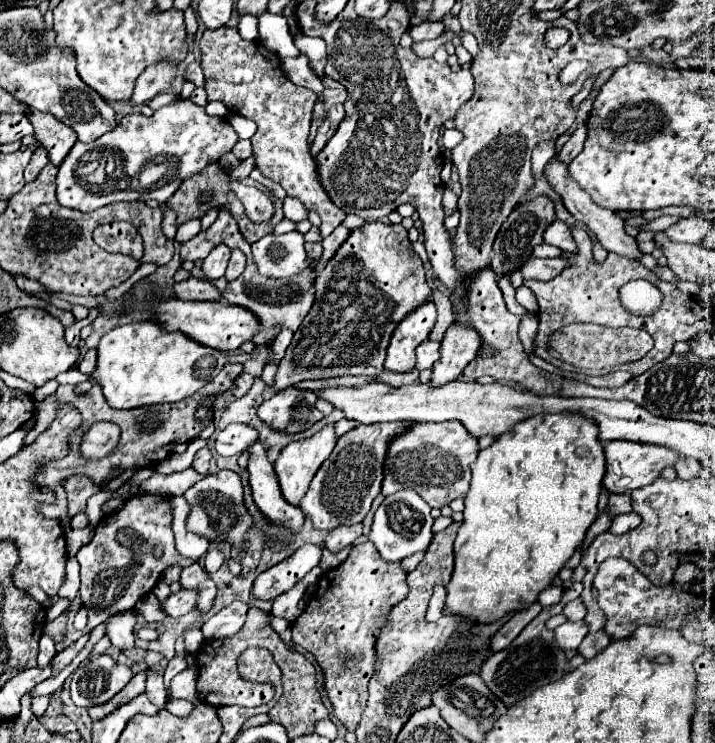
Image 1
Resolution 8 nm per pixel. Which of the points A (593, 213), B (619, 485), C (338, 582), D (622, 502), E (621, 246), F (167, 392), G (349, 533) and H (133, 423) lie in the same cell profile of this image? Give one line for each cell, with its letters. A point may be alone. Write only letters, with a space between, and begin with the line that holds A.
A E
B
C
D
F
G
H

